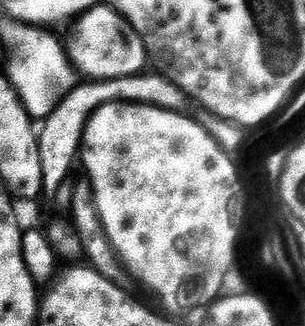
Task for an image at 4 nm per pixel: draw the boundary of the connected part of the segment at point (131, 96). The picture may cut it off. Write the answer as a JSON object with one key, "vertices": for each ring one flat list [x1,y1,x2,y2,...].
{"vertices":[[141,72,134,76,115,78,105,82,81,81,61,100,52,114,43,119,41,126,44,127,40,126,38,130,38,145,41,152,42,176,44,177,43,193,45,195,56,195,62,182,69,180,72,165,75,162,77,165,77,155,82,150,82,135,86,124,92,119,92,113,98,108,111,102,137,102,140,106,153,106,179,114,185,109,184,105,189,105,188,95,182,92,182,88,178,88,178,84,174,84,170,79,164,77,163,73,148,73]]}

